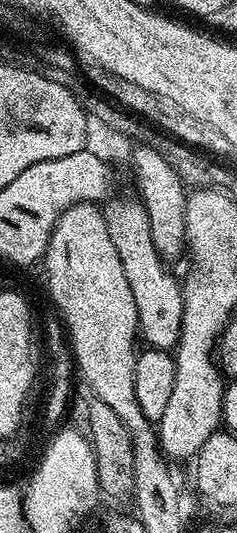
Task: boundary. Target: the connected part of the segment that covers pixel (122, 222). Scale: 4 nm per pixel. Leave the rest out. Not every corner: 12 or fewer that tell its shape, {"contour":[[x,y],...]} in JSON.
{"contour":[[140,200],[104,206],[146,346],[172,350],[183,285],[151,243]]}

